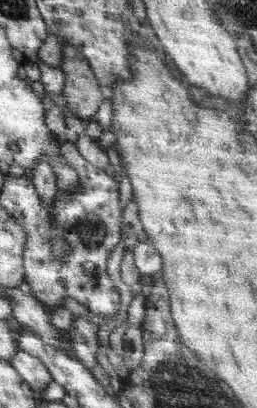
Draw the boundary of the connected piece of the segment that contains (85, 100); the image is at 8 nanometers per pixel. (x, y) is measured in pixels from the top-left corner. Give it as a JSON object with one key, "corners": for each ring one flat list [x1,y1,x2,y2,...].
{"corners":[[63,41,62,61,57,67,66,76,62,95,67,101,67,107,83,121,84,118,91,118,99,104,107,98,103,98,85,56,73,45]]}

